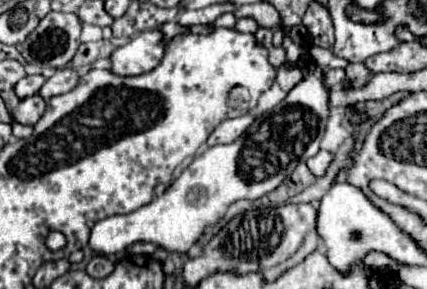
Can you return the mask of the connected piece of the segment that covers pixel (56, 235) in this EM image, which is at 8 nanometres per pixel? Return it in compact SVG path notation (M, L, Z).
M51 231L46 238L46 245L52 251L60 250L66 245L66 237L58 231Z

